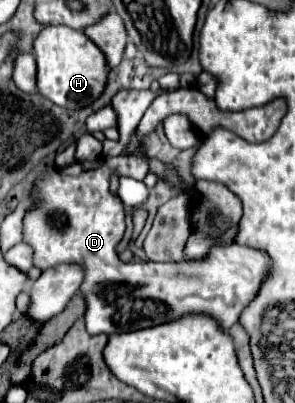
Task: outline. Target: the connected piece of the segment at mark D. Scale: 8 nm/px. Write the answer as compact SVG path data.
M128 154L126 156L102 156L90 164L72 164L62 170L46 168L46 172L36 180L36 194L40 198L40 206L24 218L24 242L34 248L34 266L38 268L54 268L60 262L76 262L84 264L86 278L80 288L80 294L86 298L86 328L90 334L118 334L140 328L150 328L162 322L170 322L188 312L204 312L212 314L224 330L234 326L240 320L240 314L252 302L268 270L272 268L272 260L264 250L252 246L218 246L210 250L208 258L180 264L126 264L118 258L116 246L124 238L126 232L126 212L124 204L118 196L110 192L110 176L120 172L120 176L134 176L136 180L144 180L148 174L148 162L145 158Z

